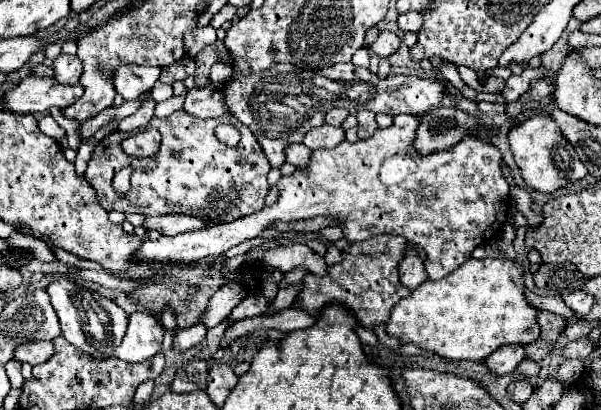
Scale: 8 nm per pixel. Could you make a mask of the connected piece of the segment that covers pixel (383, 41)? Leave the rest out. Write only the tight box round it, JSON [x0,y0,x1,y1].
[372,31,400,57]

